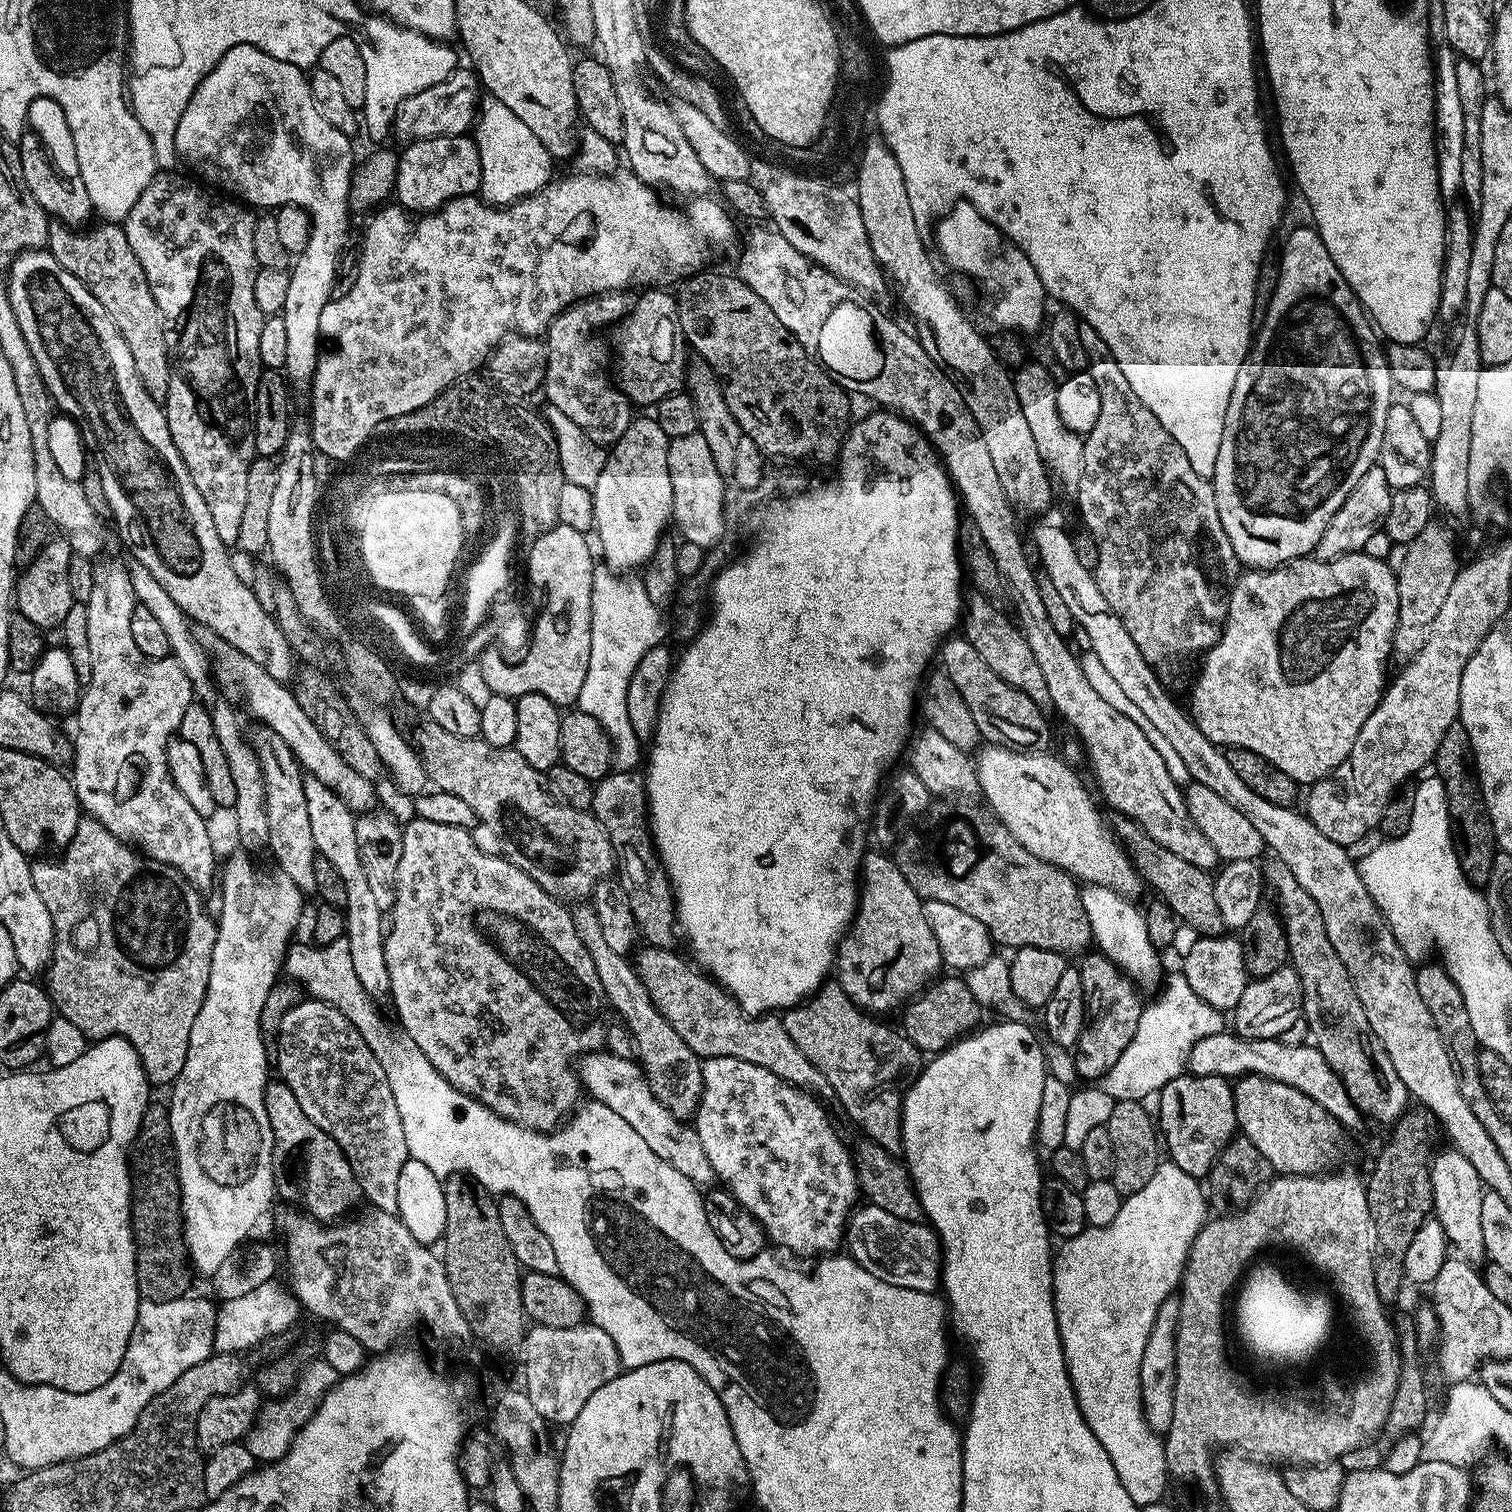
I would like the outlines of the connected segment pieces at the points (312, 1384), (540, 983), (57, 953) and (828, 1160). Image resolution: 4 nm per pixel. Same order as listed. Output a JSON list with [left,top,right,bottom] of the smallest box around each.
[[246,1358,338,1462],[384,818,609,1132],[31,818,218,1086],[694,1056,860,1258]]

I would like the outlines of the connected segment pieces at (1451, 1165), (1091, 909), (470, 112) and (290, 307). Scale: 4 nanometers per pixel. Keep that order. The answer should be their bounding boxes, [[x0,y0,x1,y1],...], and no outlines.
[[1428,1147,1485,1266],[1080,883,1164,989],[394,66,482,142],[176,44,354,389]]

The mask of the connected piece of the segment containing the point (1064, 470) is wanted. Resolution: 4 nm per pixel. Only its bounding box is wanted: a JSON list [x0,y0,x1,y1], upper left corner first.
[1013,364,1085,491]

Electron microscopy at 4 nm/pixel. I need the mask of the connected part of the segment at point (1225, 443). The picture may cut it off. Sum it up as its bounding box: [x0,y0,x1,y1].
[1210,227,1394,570]

